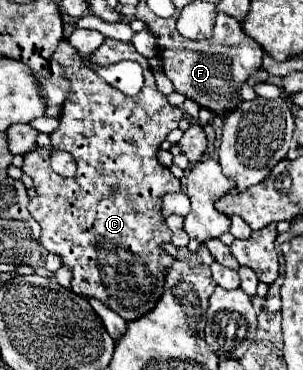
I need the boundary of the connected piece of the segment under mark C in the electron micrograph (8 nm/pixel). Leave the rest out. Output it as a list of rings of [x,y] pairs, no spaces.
[[[67,39],[59,43],[53,59],[63,67],[63,75],[71,87],[61,105],[59,127],[49,135],[51,147],[71,153],[77,163],[77,171],[73,177],[61,177],[53,173],[47,161],[47,149],[33,149],[27,153],[23,173],[33,179],[33,187],[37,191],[29,203],[29,213],[41,225],[41,245],[49,253],[59,255],[63,265],[71,269],[71,291],[103,301],[103,305],[115,309],[115,313],[129,323],[141,319],[157,305],[165,291],[165,275],[173,265],[173,257],[163,249],[163,243],[171,241],[171,229],[165,225],[161,215],[161,197],[167,193],[179,193],[181,181],[157,161],[157,151],[167,135],[177,129],[179,121],[183,119],[183,111],[169,105],[167,97],[157,91],[153,71],[149,69],[147,59],[135,51],[133,43],[105,39],[105,43],[91,53],[91,61],[95,65],[113,65],[125,59],[137,61],[143,67],[145,85],[135,97],[123,95],[113,85],[105,83],[91,67],[83,65]]]

